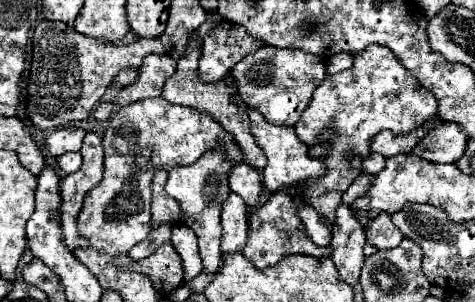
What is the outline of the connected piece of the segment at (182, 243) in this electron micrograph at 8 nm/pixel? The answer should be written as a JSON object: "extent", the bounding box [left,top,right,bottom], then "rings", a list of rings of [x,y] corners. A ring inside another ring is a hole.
{"extent":[172,225,202,279],"rings":[[[174,225],[172,227],[172,245],[182,257],[184,263],[184,279],[194,279],[202,271],[202,259],[198,253],[198,243],[196,243],[196,233],[188,225]]]}

